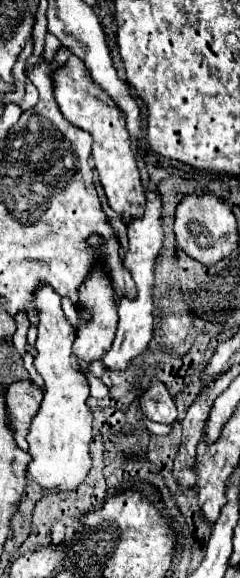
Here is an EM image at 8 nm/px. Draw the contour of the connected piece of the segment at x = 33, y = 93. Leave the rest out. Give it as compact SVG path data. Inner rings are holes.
M26 80L26 96L18 102L18 106L22 108L22 112L26 112L26 110L30 110L36 102L38 102L38 90L36 90L36 86L34 86L30 80Z

